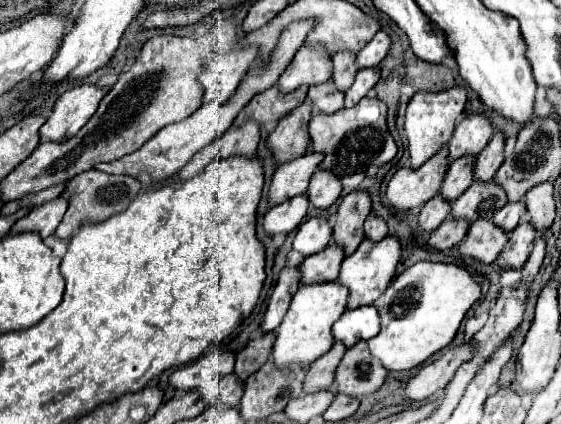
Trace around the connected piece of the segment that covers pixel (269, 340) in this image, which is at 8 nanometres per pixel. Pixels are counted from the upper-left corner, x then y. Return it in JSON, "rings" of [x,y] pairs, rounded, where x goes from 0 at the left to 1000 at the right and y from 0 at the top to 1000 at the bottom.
{"rings":[[[478,783],[478,788],[463,792],[460,802],[446,802],[439,811],[439,821],[431,821],[421,835],[417,882],[428,892],[428,906],[435,906],[442,887],[460,877],[478,854],[485,811],[488,811],[488,783]]]}

